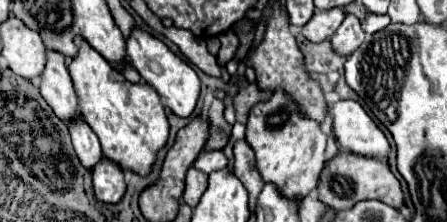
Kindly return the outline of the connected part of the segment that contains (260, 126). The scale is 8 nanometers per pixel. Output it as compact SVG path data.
M274 92L270 100L256 104L248 114L246 142L254 150L254 166L262 180L274 184L286 198L302 200L318 186L318 174L326 162L326 140L328 136L322 128L316 126L314 120L304 118L294 102L282 92Z

